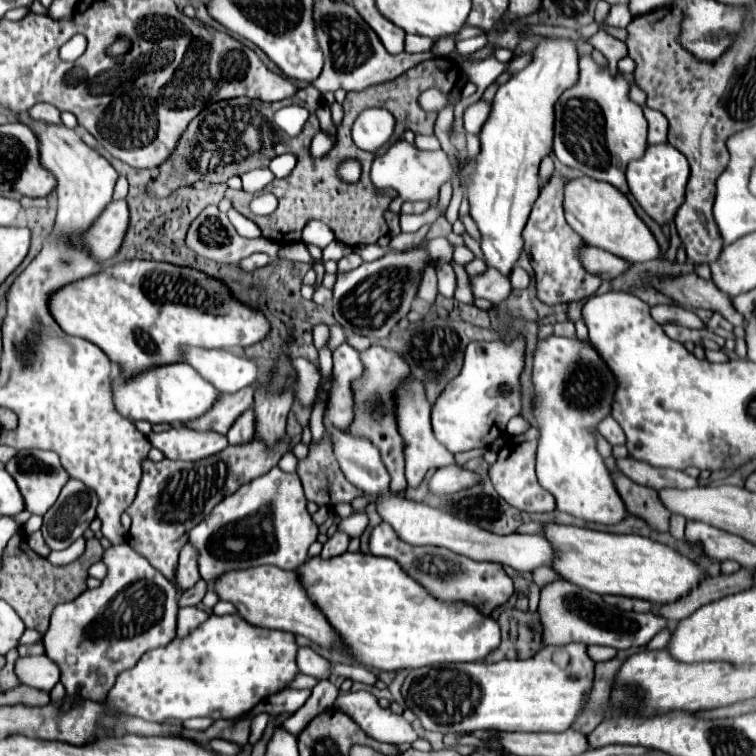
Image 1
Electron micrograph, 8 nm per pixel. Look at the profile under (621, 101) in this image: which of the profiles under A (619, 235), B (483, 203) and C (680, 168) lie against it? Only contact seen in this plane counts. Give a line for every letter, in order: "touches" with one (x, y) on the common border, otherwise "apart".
A: touches (604, 181)
B: touches (557, 100)
C: touches (626, 167)

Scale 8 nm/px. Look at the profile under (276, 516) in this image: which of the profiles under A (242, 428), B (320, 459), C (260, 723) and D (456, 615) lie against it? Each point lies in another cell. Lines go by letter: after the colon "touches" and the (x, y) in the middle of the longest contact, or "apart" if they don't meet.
A: apart
B: touches (302, 486)
C: apart
D: touches (303, 564)

